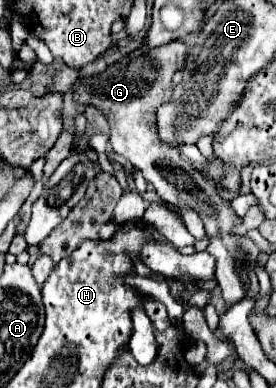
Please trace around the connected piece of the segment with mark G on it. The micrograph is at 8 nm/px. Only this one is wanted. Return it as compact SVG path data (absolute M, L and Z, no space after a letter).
M171 41L159 47L139 47L117 63L107 67L97 75L81 73L79 81L73 87L73 101L79 105L93 105L105 113L105 119L111 127L111 145L113 151L131 161L133 167L141 169L145 181L153 183L157 195L169 205L181 205L197 211L205 223L211 243L207 251L217 259L217 281L223 293L227 307L241 299L255 299L259 295L259 281L255 275L253 261L257 259L257 245L247 237L233 235L235 211L229 203L221 199L215 191L215 183L199 175L199 171L187 161L181 159L179 149L167 147L157 141L155 127L155 109L171 99L173 91L173 73L185 65L185 45Z

